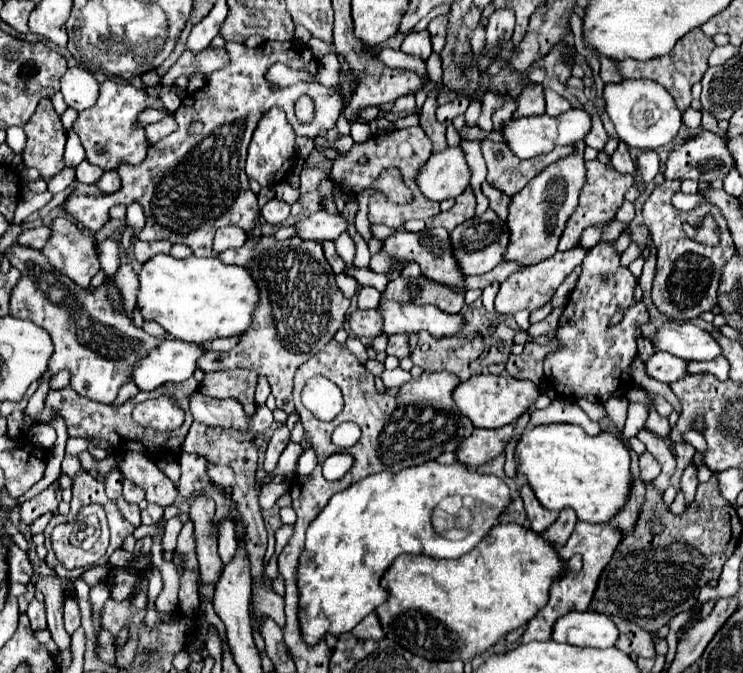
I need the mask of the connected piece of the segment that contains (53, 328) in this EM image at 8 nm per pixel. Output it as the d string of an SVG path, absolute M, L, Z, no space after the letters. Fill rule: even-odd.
M13 244L5 250L5 256L21 272L19 284L11 292L11 316L31 320L49 332L55 350L47 372L53 376L65 368L71 374L69 386L77 394L99 402L113 402L121 386L129 382L133 364L153 352L157 344L165 342L165 338L149 336L137 328L125 308L113 312L109 296L105 296L105 284L93 290L81 288L57 272L39 250L27 246Z

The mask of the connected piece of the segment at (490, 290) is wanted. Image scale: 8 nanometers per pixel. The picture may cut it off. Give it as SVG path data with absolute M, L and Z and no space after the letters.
M493 284L493 286L487 286L487 288L482 291L482 304L489 312L495 312L493 300L495 300L495 296L497 296L497 288L499 288L499 284Z

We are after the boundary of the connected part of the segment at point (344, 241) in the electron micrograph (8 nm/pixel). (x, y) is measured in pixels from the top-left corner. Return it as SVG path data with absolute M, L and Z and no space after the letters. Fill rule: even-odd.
M343 232L343 234L335 240L335 248L337 248L337 254L345 260L345 264L353 262L355 256L355 242L353 242L353 238L349 236L349 232Z

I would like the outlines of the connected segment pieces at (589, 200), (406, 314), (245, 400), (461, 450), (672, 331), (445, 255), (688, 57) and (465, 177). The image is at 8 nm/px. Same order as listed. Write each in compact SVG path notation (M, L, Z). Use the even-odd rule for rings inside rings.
M597 160L597 162L587 162L587 182L581 190L581 196L579 196L579 206L577 206L577 212L573 212L573 216L569 218L567 226L565 226L565 232L561 236L561 244L559 244L559 250L569 250L573 246L577 246L577 240L581 236L581 232L587 228L587 226L593 226L593 224L607 224L613 220L617 208L623 204L625 200L625 194L627 190L635 184L633 176L631 174L621 174L617 172L613 166L605 166Z
M381 300L383 330L385 334L417 334L427 330L433 338L455 336L465 328L463 314L447 314L433 306L399 304L391 300Z
M223 370L223 372L209 372L205 374L203 384L199 386L201 394L211 398L237 398L247 416L251 416L257 408L253 394L257 388L257 372L253 370Z
M515 424L487 430L487 428L475 428L473 434L457 448L459 462L475 468L483 462L489 462L505 452L507 442L515 436Z
M667 322L659 326L653 346L685 360L713 360L723 354L711 332L691 322Z
M431 228L425 232L397 232L395 236L389 236L383 244L383 250L379 254L371 256L369 268L375 272L381 272L381 274L389 272L391 256L401 260L403 264L407 264L409 260L415 260L427 278L431 278L435 282L443 282L457 290L465 290L465 274L461 272L461 268L457 268L457 260L453 260L453 246L449 244L449 232L445 228Z
M695 28L691 32L687 32L673 48L673 52L665 54L665 56L657 56L653 60L647 60L647 62L637 62L637 60L615 60L615 66L619 70L619 74L623 78L649 78L649 80L655 80L659 82L661 86L667 88L667 92L675 98L675 104L681 112L685 112L685 108L691 106L691 86L695 82L699 82L705 74L705 70L709 68L707 66L707 58L709 54L713 52L715 48L715 42L711 36L705 36L705 32L701 32L701 28Z
M461 144L447 148L441 154L433 154L417 176L421 192L435 202L461 196L461 192L469 186L469 180L471 170Z

